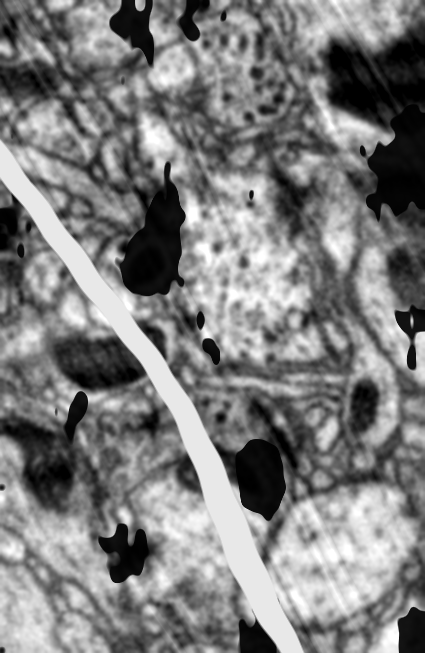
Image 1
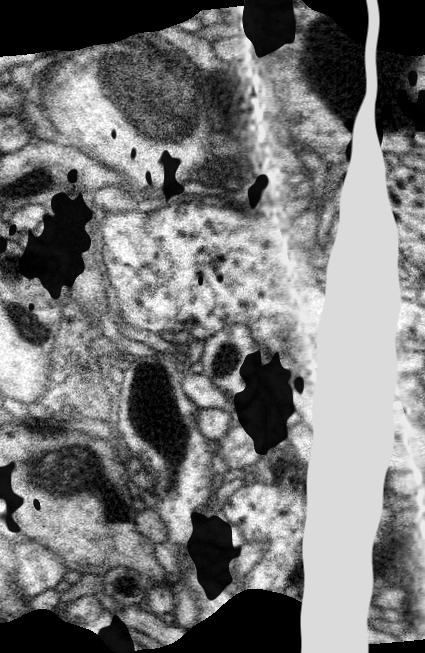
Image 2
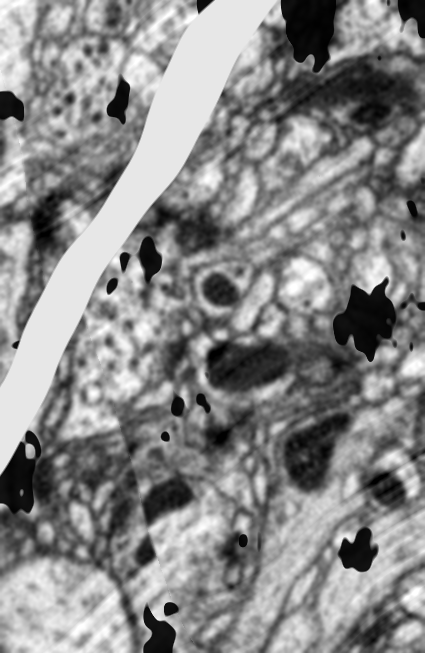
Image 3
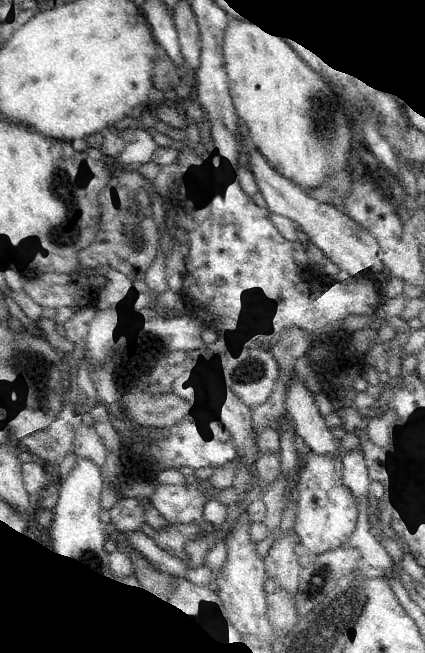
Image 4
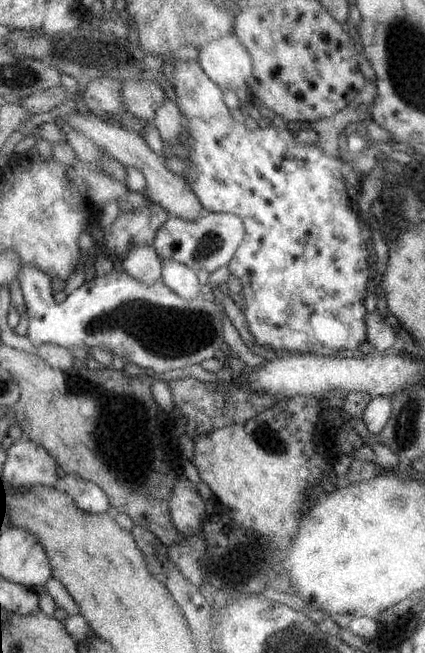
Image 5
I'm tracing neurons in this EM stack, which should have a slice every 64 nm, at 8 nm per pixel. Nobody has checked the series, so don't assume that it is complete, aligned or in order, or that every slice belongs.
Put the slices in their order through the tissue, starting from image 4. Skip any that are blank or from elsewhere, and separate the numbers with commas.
4, 3, 1, 2, 5

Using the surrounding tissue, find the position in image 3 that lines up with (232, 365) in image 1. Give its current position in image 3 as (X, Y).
(147, 400)

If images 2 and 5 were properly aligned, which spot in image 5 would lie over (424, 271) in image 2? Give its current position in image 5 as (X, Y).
(254, 92)

